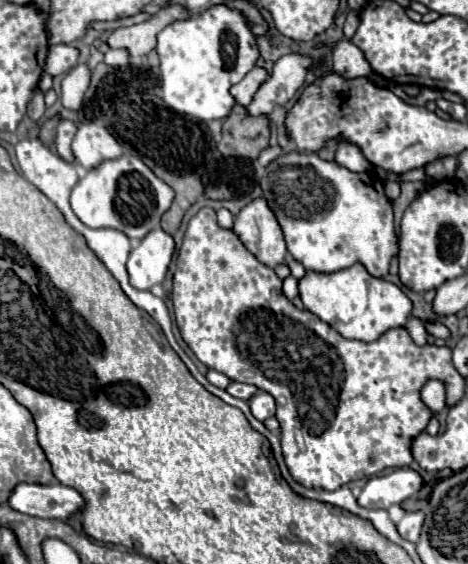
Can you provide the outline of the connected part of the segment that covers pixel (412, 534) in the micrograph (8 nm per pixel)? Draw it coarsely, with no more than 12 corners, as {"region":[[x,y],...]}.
{"region":[[423,511],[405,513],[397,523],[403,539],[417,543]]}

